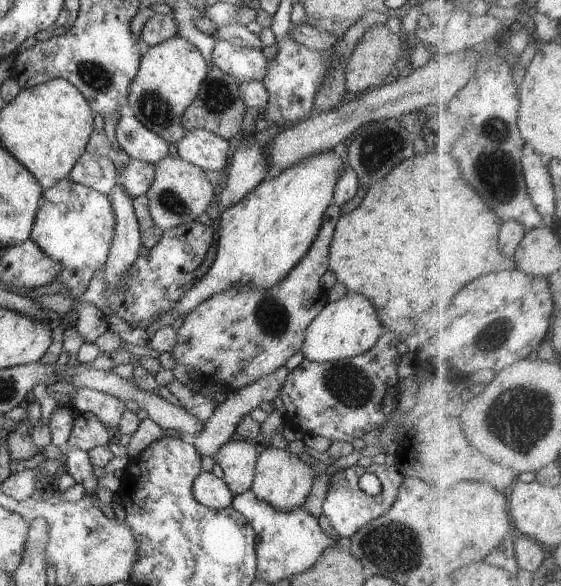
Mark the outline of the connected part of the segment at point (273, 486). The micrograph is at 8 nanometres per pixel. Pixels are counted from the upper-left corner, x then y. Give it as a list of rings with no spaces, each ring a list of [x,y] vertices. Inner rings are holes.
[[[268,445],[264,446],[264,450],[257,456],[251,491],[260,500],[265,500],[274,508],[283,511],[304,505],[312,484],[314,484],[314,478],[318,476],[314,468],[303,462],[297,454],[291,452],[288,446],[280,449]]]

